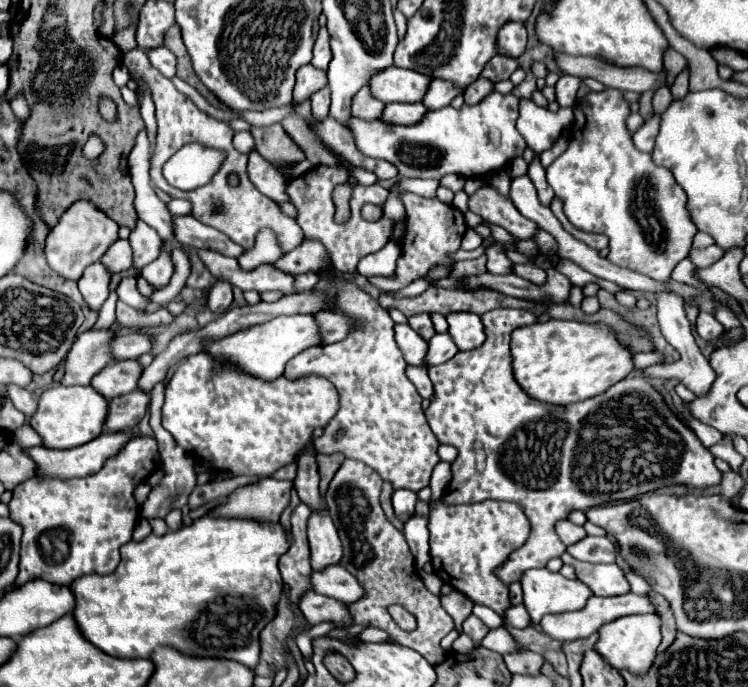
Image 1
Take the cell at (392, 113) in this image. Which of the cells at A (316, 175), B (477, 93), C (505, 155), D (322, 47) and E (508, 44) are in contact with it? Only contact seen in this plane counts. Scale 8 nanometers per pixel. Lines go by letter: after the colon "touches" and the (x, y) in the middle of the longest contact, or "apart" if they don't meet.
A: apart
B: apart
C: touches (404, 124)
D: apart
E: apart

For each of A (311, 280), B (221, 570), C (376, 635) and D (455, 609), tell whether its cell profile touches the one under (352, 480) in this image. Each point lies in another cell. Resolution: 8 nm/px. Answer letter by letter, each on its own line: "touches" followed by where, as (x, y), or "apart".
A: apart
B: apart
C: touches (383, 630)
D: touches (447, 612)

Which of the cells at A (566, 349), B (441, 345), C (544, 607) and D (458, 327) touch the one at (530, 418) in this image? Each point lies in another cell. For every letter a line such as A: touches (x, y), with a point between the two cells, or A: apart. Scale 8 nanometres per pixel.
A: touches (539, 399)
B: touches (444, 361)
C: touches (530, 569)
D: touches (483, 342)

